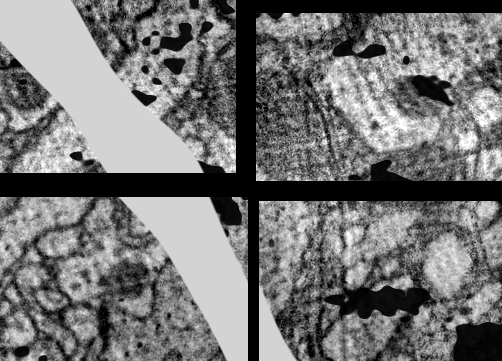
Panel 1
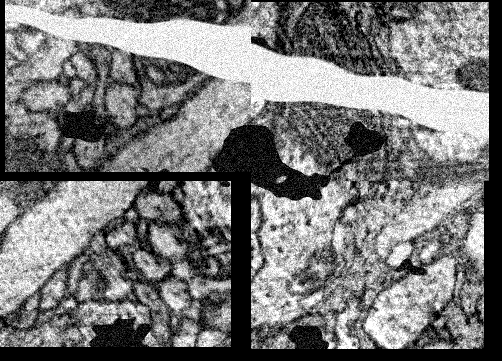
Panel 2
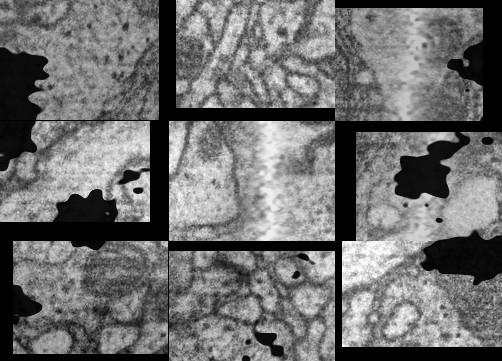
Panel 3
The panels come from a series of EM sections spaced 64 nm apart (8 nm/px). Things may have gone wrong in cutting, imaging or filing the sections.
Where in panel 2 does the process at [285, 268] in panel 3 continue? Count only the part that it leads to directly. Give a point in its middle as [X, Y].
[153, 267]

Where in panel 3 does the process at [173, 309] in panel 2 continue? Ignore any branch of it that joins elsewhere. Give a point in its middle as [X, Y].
[309, 300]

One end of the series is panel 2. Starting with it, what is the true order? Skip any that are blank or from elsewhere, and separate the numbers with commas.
2, 1, 3

